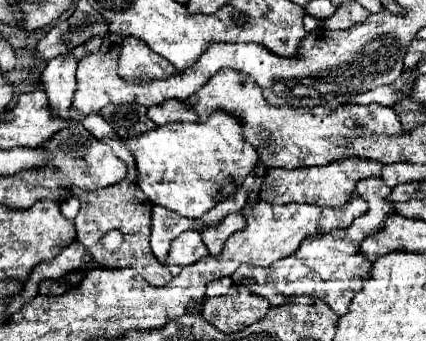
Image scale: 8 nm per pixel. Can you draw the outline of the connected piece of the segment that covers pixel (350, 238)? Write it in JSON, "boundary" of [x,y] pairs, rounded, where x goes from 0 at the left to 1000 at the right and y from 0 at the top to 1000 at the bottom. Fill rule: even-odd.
{"boundary":[[[864,522],[840,534],[836,557],[869,604],[864,622],[850,628],[845,639],[831,645],[831,657],[817,674],[789,674],[775,686],[746,686],[737,698],[718,698],[700,739],[690,739],[676,757],[653,762],[638,786],[610,786],[610,780],[582,780],[568,774],[549,798],[549,827],[563,833],[563,821],[577,815],[601,815],[606,833],[638,839],[648,845],[653,862],[662,868],[737,868],[765,886],[793,927],[808,927],[817,915],[822,880],[831,874],[836,856],[850,850],[850,821],[869,809],[873,768],[840,739],[840,716],[850,716],[854,692],[869,692],[869,680],[887,680],[897,669],[897,645],[915,622],[925,622],[925,598],[906,592],[906,575],[920,563],[892,522]]]}

